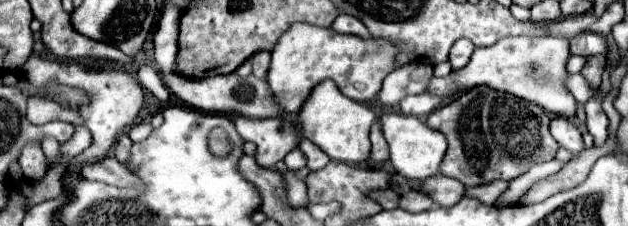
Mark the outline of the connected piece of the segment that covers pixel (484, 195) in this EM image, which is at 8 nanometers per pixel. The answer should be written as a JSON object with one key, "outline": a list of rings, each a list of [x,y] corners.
{"outline":[[[493,181],[493,183],[487,183],[487,185],[477,185],[477,187],[467,189],[467,197],[475,197],[475,199],[481,199],[481,203],[493,205],[497,201],[497,197],[503,191],[507,191],[507,187],[509,187],[507,181]]]}

